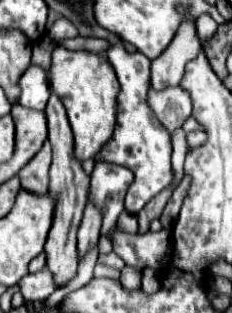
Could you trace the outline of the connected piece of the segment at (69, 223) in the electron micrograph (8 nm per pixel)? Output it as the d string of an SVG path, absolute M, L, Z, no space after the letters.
M51 92L51 98L49 98L47 108L45 108L45 116L47 116L47 124L49 124L49 142L53 146L49 192L51 192L51 198L55 200L53 226L51 226L49 236L47 236L45 252L47 252L47 268L51 268L55 278L59 278L59 284L65 284L67 280L71 280L75 276L75 270L77 270L79 256L77 256L75 234L77 234L77 228L79 228L79 222L83 216L83 206L87 204L87 196L89 196L89 176L81 170L81 164L73 156L71 126L67 120L65 106L55 92Z

